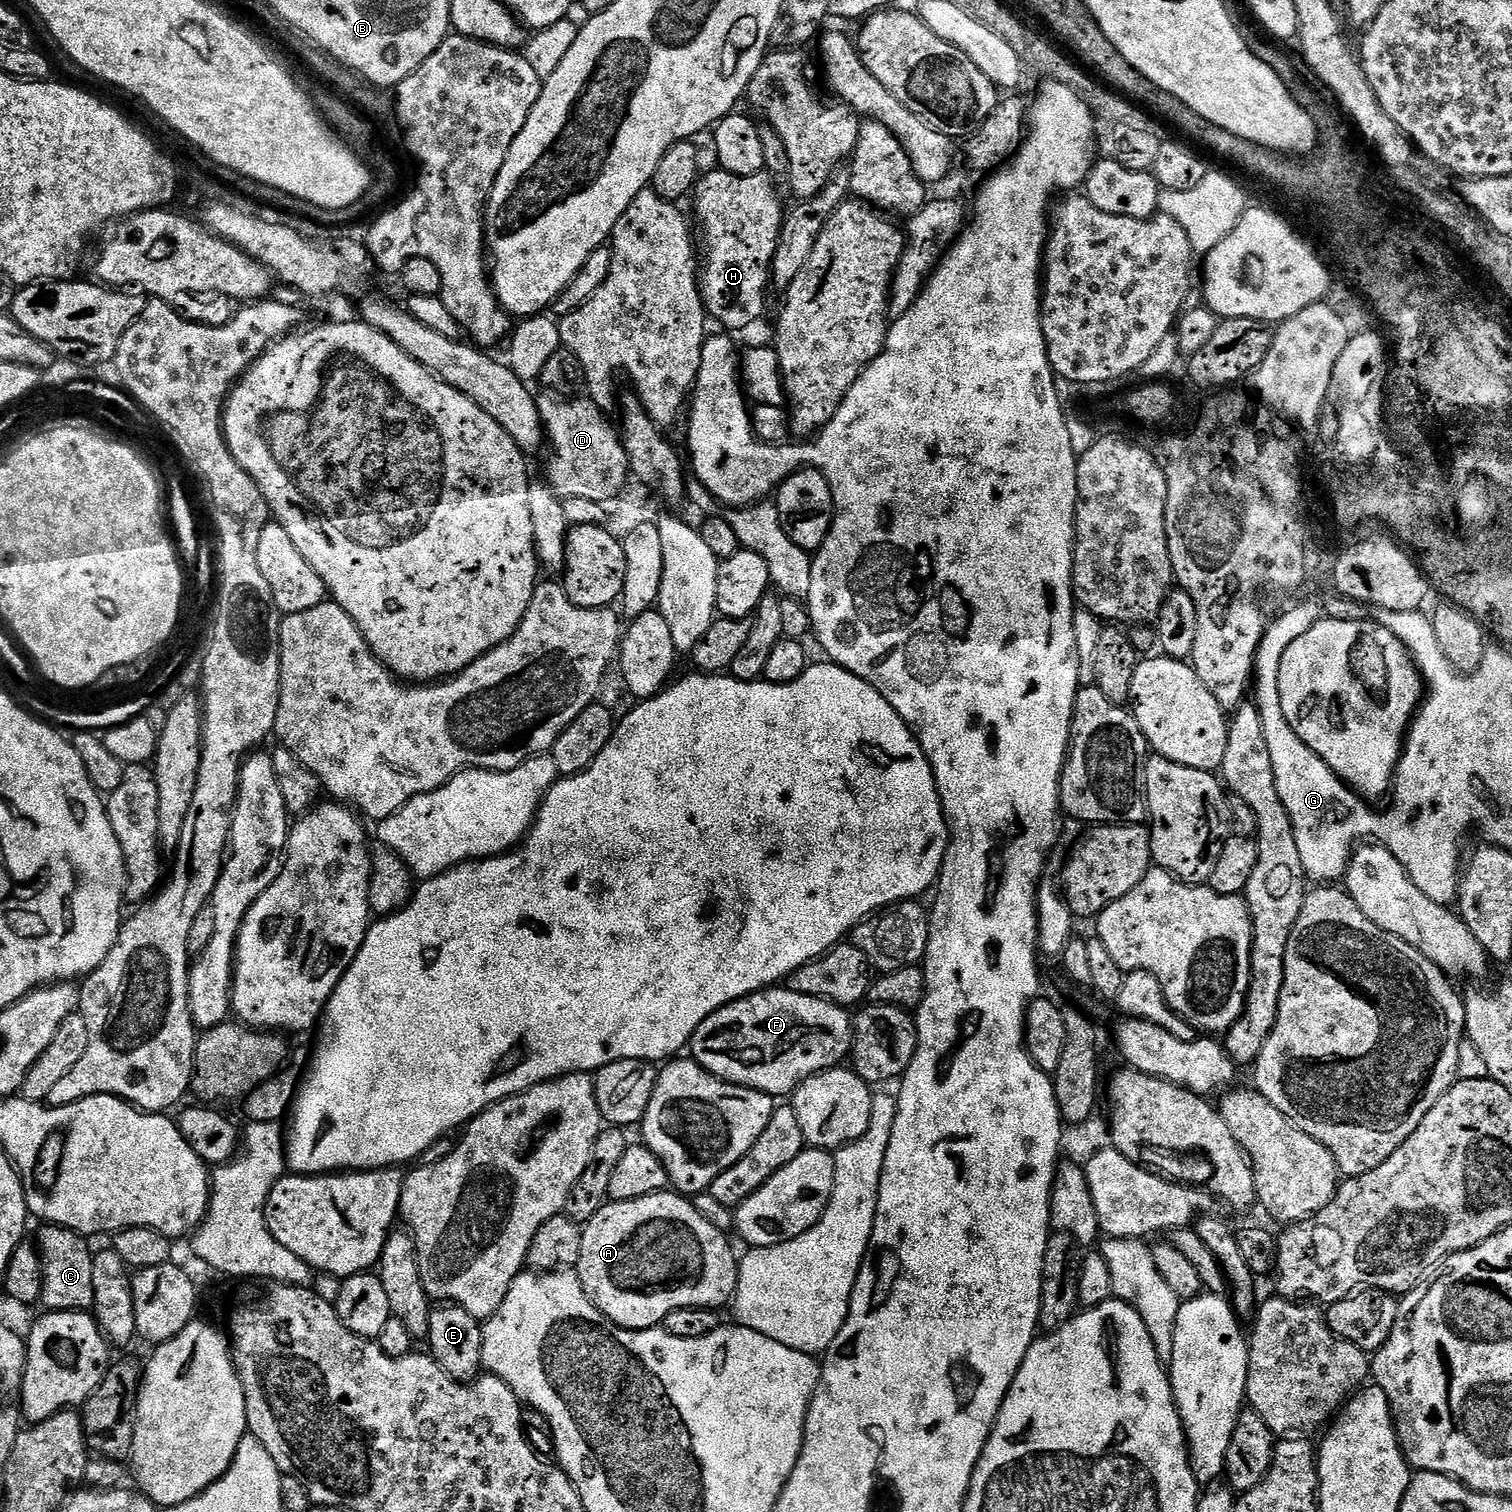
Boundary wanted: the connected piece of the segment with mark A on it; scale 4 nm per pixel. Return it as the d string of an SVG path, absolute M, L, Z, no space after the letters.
M672 1190L655 1192L642 1198L633 1200L614 1200L602 1206L594 1218L590 1218L587 1224L583 1225L582 1234L582 1254L580 1260L574 1265L575 1271L580 1277L582 1286L586 1290L588 1297L598 1306L598 1310L610 1322L614 1322L620 1328L655 1328L663 1325L664 1319L674 1310L679 1308L711 1308L713 1310L723 1309L723 1304L733 1299L736 1295L736 1283L738 1282L738 1252L732 1249L732 1244L728 1241L729 1237L722 1230L712 1225L702 1216L689 1197L683 1194L677 1194Z

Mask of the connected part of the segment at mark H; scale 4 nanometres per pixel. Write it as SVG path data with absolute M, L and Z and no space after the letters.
M723 170L715 171L705 171L694 189L696 220L704 224L704 240L708 243L708 261L705 264L703 261L698 283L705 313L724 327L721 329L737 334L764 316L768 271L772 259L778 256L776 247L786 208L780 205L777 185L764 172L735 176Z

